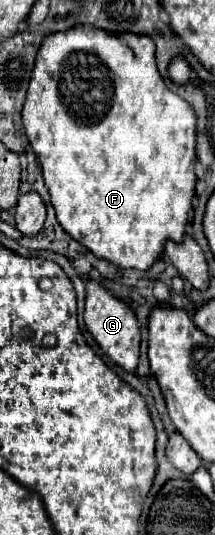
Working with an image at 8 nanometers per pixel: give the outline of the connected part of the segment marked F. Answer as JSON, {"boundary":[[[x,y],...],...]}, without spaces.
{"boundary":[[[75,26],[65,32],[47,34],[35,56],[35,66],[31,72],[31,82],[25,96],[21,118],[23,118],[25,134],[31,142],[31,148],[37,154],[37,160],[41,164],[45,186],[51,194],[51,204],[57,212],[59,224],[69,236],[73,236],[79,244],[89,248],[97,258],[105,258],[119,268],[145,270],[145,268],[151,268],[153,260],[161,256],[165,240],[181,242],[183,232],[185,232],[183,226],[189,220],[187,214],[191,210],[191,196],[195,192],[195,180],[197,180],[191,166],[191,160],[195,158],[195,112],[181,96],[171,94],[171,90],[165,86],[155,66],[155,44],[149,36],[127,32],[127,46],[125,46],[119,36],[101,28]]]}

